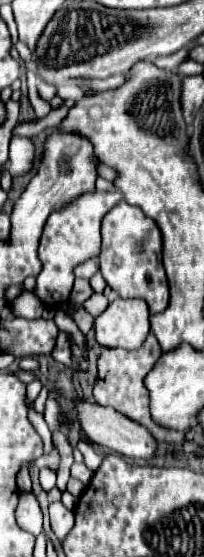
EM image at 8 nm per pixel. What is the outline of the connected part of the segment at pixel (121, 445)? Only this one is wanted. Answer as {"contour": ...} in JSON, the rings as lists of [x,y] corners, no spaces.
{"contour":[[[81,398],[75,400],[75,408],[77,408],[77,420],[79,420],[79,424],[81,424],[89,442],[99,444],[103,448],[109,448],[109,450],[119,452],[119,454],[129,456],[129,458],[133,458],[133,456],[143,458],[143,460],[155,458],[155,440],[137,422],[131,422],[127,416],[119,414],[113,408],[107,408],[107,406],[101,406],[101,404],[91,404],[91,402],[81,400]]]}

